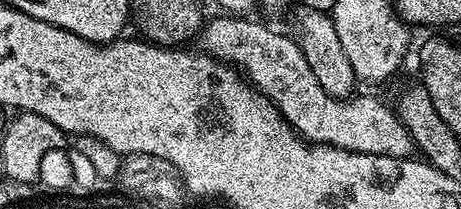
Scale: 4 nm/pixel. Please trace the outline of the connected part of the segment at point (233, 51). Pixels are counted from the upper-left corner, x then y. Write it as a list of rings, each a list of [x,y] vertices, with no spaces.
[[[221,16],[205,23],[200,31],[202,38],[201,49],[205,53],[219,58],[235,68],[240,68],[247,82],[262,93],[270,103],[277,108],[284,117],[286,123],[301,134],[307,142],[319,146],[335,146],[341,150],[351,150],[357,154],[379,154],[380,156],[392,156],[393,158],[408,158],[415,153],[414,141],[404,128],[404,124],[398,119],[397,113],[390,110],[378,98],[370,94],[351,96],[349,98],[333,98],[320,88],[320,80],[316,80],[312,68],[308,68],[308,60],[304,60],[304,52],[298,47],[297,41],[262,22],[253,22],[250,16]]]

